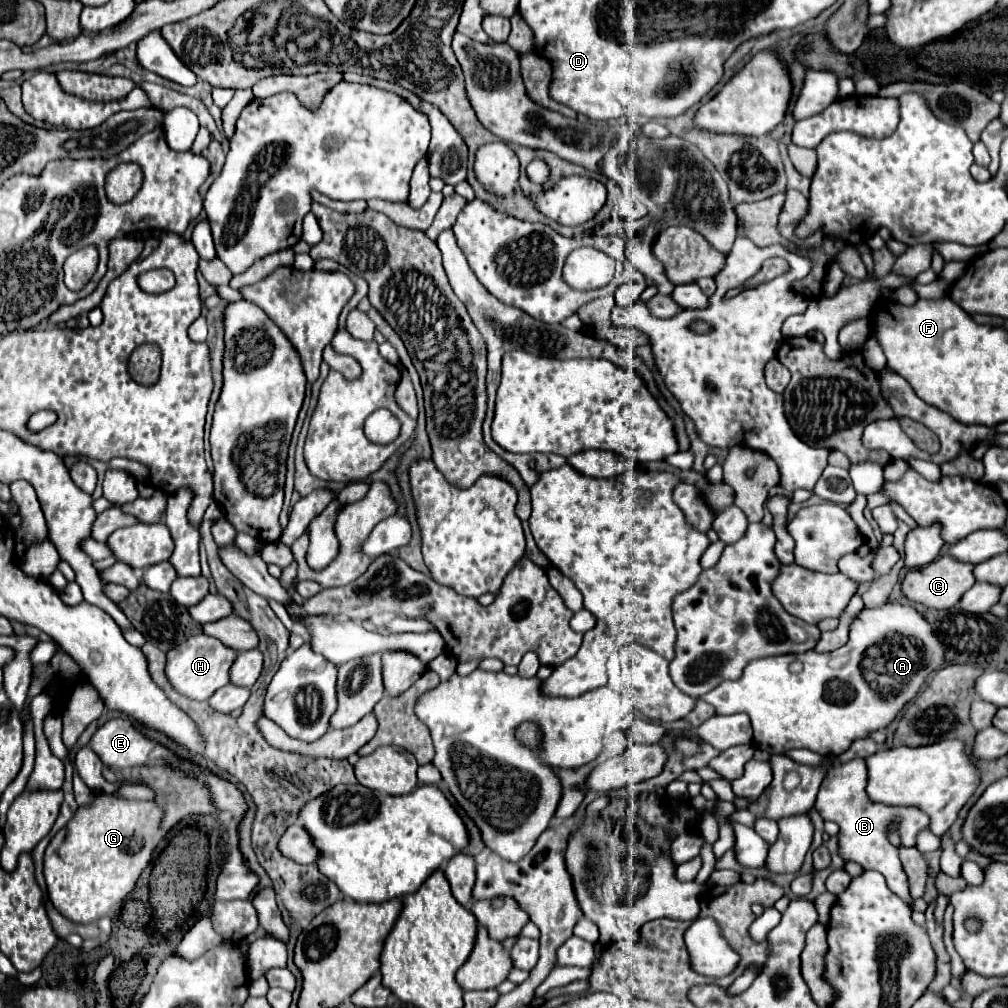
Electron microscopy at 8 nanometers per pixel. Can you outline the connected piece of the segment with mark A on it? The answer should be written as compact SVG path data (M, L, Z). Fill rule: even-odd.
M884 603L874 609L862 609L850 623L850 639L844 647L832 653L806 651L800 655L764 657L752 661L738 681L724 681L720 687L702 699L716 707L718 715L732 715L738 711L748 713L754 727L754 747L768 753L784 753L788 749L806 747L814 753L842 755L852 741L868 737L874 731L886 729L904 705L916 697L924 681L944 665L944 647L936 637L934 625L928 623L910 605ZM798 661L798 671L790 669Z

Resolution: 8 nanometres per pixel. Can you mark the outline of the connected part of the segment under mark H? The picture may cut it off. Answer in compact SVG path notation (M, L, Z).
M194 635L188 641L180 643L176 649L168 651L168 661L166 661L166 675L172 683L172 687L196 701L208 701L216 689L228 685L228 671L232 663L236 661L238 651L226 647L218 639L212 639L210 635Z

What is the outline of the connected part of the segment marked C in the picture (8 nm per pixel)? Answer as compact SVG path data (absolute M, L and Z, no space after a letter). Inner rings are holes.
M942 555L926 567L912 569L902 583L902 591L914 603L922 603L934 609L952 609L954 605L958 605L964 591L968 591L976 583L972 575L972 567L974 567L972 563L962 563L962 561L956 561L952 555Z

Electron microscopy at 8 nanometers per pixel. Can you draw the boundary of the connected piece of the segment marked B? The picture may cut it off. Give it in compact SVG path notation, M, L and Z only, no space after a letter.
M852 759L848 763L836 765L826 775L824 783L820 785L818 799L814 803L814 809L822 815L824 821L836 821L840 827L838 831L838 855L844 859L844 863L854 861L862 869L876 869L884 875L890 891L904 899L904 903L914 903L910 897L910 885L906 871L898 857L898 847L894 847L888 837L886 829L894 819L900 819L900 839L904 847L916 845L916 835L924 829L928 829L928 815L920 811L918 807L890 807L884 803L874 803L866 795L866 781L868 781L868 769L864 759Z

